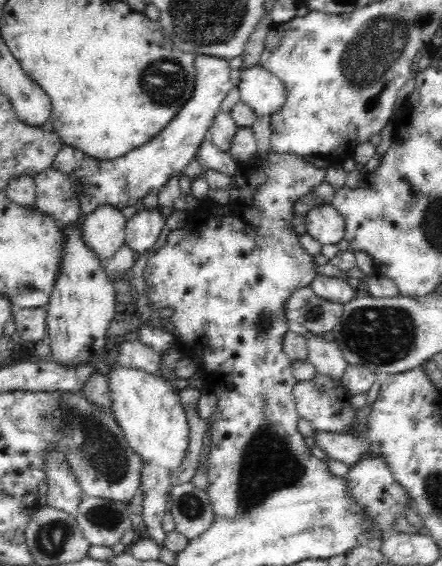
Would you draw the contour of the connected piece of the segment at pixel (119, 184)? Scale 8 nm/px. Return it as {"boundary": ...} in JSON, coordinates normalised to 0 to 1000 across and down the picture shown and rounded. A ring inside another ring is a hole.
{"boundary":[[[439,95],[441,150],[432,173],[410,187],[410,194],[382,212],[382,219],[355,233],[337,251],[321,254],[260,279],[260,283],[222,283],[176,261],[147,256],[122,279],[118,297],[172,314],[190,330],[176,352],[188,380],[206,378],[222,364],[249,360],[271,373],[296,364],[314,350],[328,350],[342,339],[357,341],[360,332],[396,307],[441,281],[441,272],[457,251],[471,244],[471,226],[486,203],[500,196],[500,180],[532,155],[523,147],[523,118],[514,102]]]}

